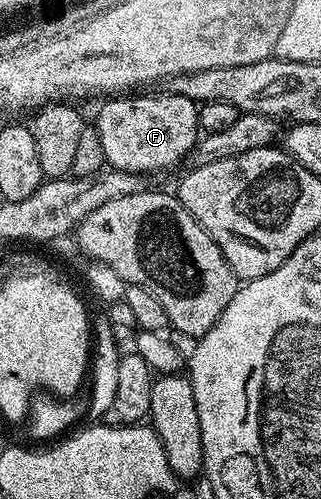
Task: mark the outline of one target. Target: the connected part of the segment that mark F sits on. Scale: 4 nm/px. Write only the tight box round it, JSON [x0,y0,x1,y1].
[93,92,201,176]

